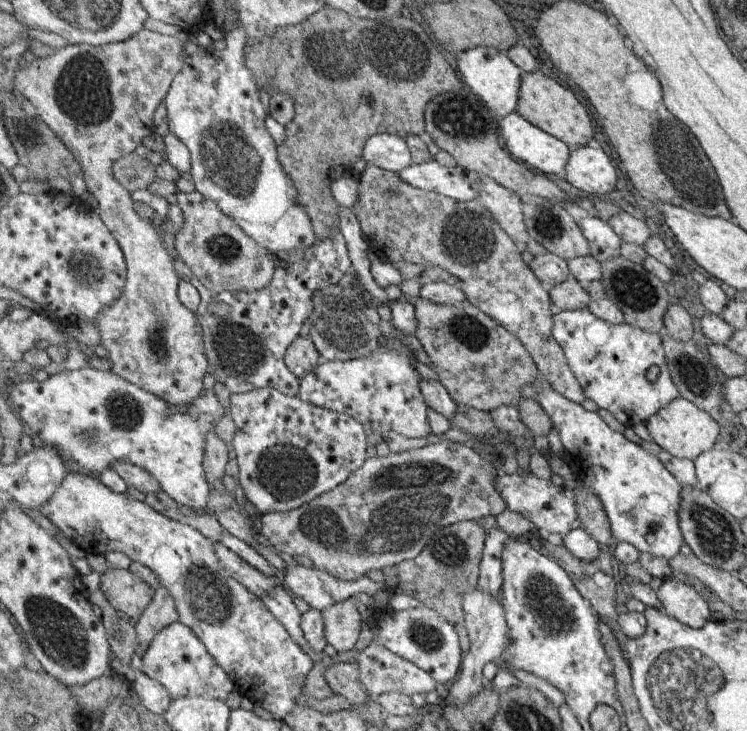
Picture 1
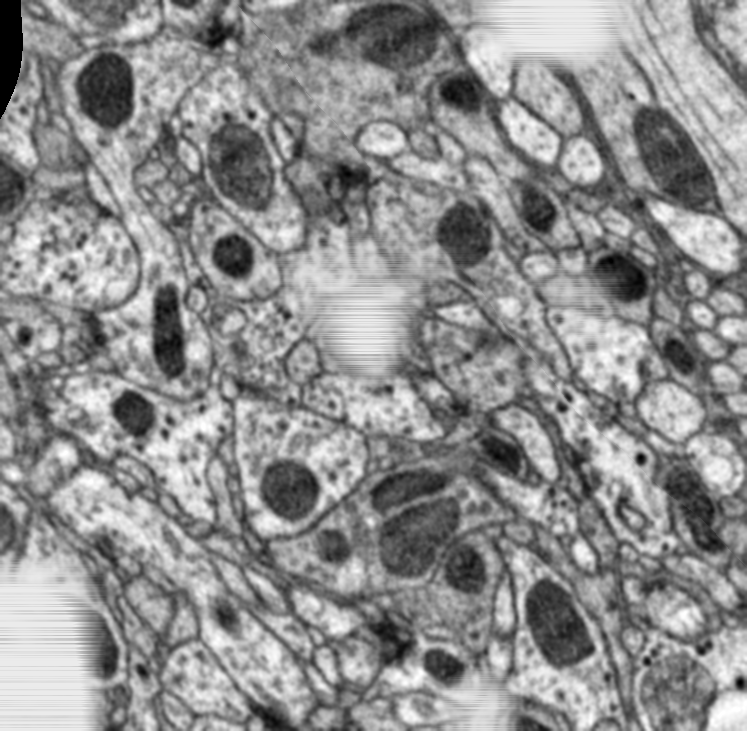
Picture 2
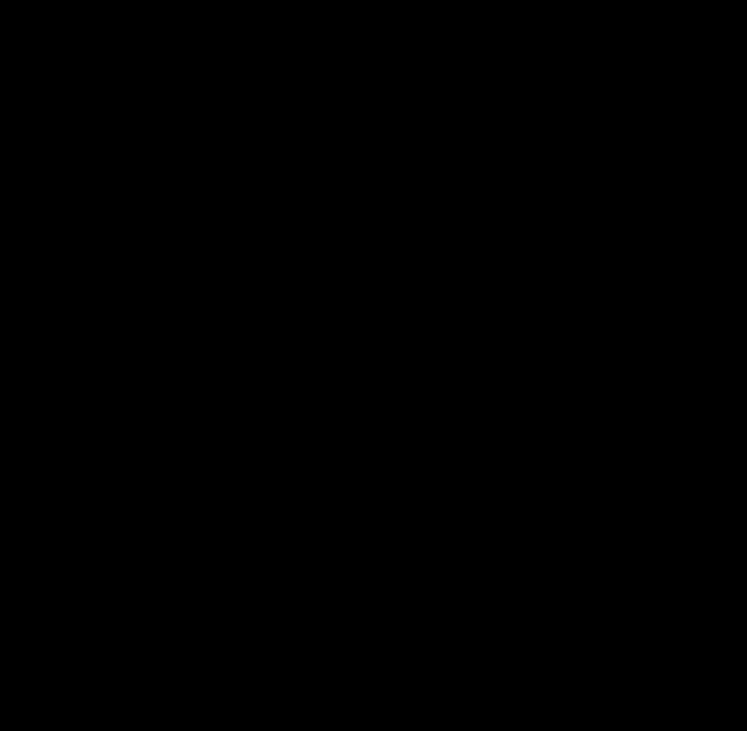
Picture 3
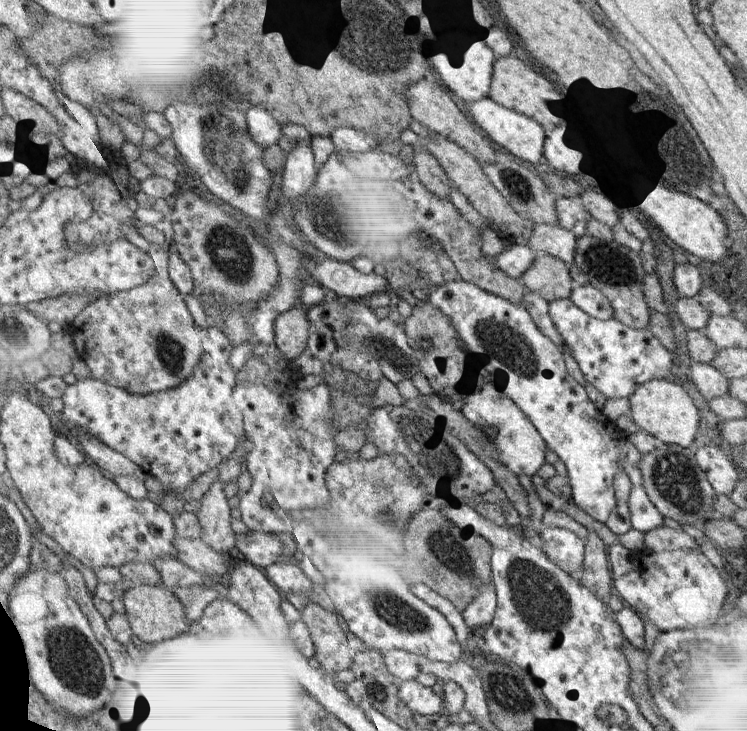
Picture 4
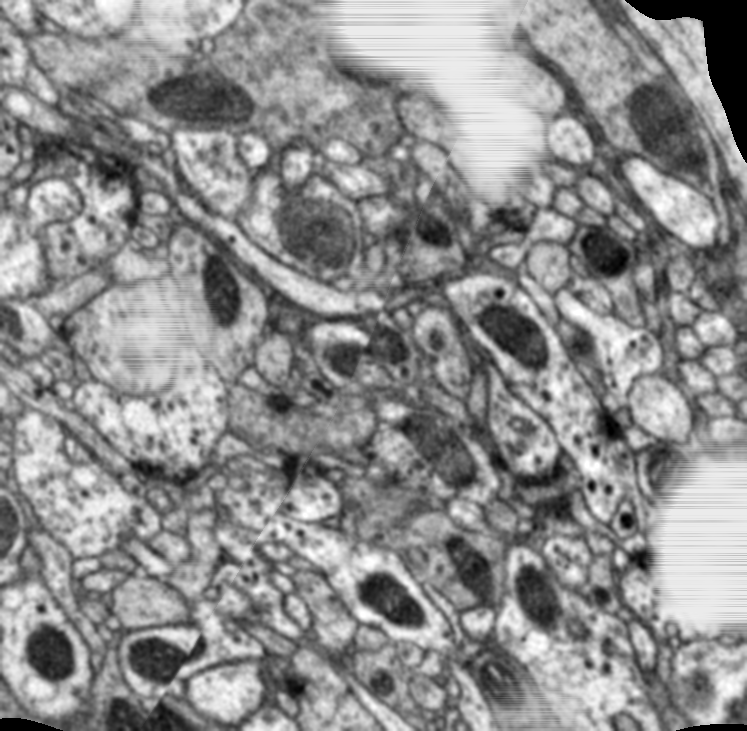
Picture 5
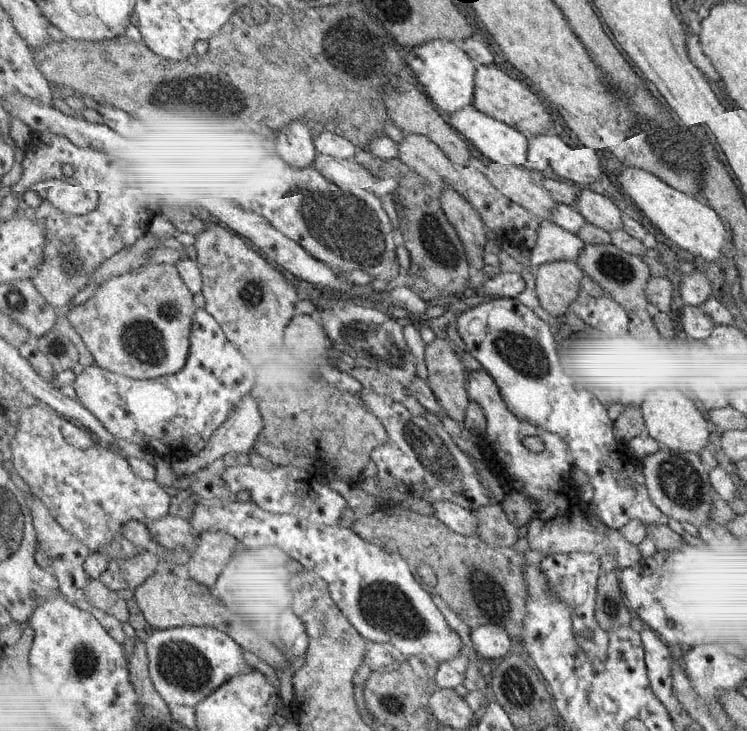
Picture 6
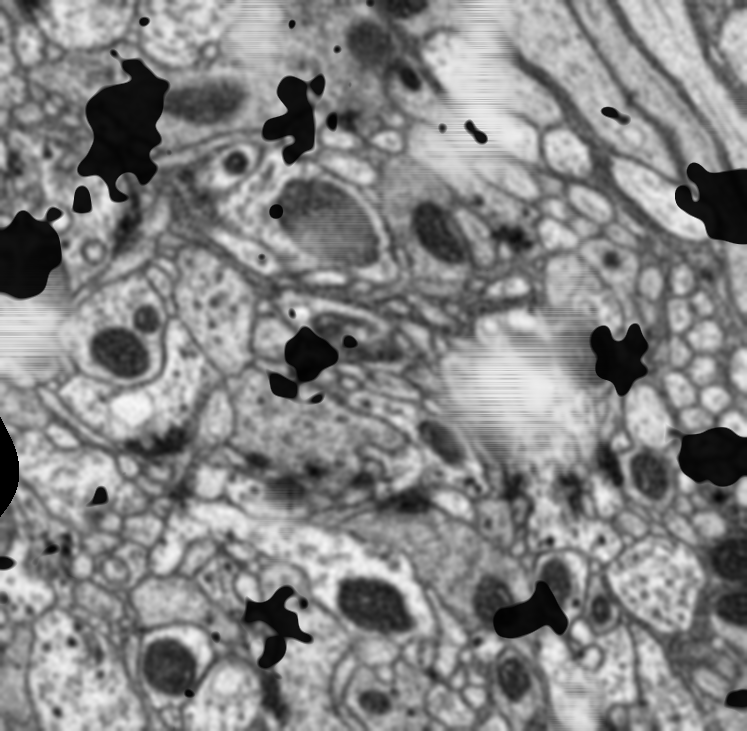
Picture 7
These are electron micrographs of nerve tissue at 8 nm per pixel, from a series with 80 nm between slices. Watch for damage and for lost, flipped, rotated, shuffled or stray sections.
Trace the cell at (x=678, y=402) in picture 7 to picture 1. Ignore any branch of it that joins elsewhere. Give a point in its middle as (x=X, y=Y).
(x=742, y=394)

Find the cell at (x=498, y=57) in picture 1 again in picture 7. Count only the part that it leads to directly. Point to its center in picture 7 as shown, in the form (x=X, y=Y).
(x=447, y=56)

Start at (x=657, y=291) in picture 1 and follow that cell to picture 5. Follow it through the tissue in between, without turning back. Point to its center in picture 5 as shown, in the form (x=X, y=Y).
(x=613, y=260)

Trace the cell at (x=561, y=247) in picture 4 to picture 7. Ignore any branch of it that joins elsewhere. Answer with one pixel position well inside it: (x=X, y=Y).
(x=555, y=236)

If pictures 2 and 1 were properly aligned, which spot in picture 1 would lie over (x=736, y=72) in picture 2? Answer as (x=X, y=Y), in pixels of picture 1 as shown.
(x=746, y=69)

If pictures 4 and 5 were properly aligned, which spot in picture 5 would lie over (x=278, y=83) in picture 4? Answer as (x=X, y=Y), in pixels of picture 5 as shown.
(x=278, y=97)

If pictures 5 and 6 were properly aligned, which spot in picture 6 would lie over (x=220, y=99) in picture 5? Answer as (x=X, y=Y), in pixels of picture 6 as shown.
(x=216, y=99)

